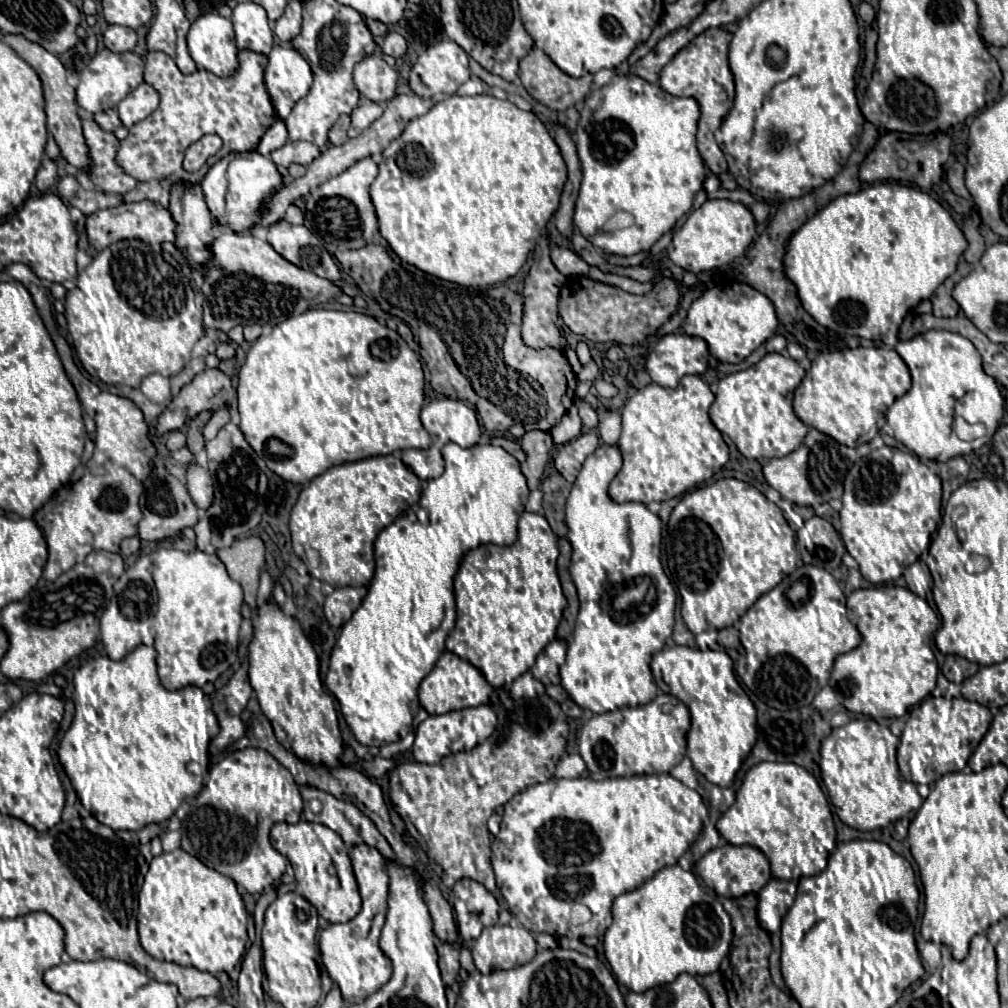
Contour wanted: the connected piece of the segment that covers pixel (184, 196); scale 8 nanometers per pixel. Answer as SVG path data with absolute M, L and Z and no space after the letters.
M184 183L172 185L168 209L178 223L176 245L188 249L194 265L206 263L206 259L210 259L210 255L206 255L206 247L210 245L210 239L214 239L214 227L202 191Z

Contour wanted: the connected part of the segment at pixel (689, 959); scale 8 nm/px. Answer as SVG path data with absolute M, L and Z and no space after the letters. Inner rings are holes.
M678 865L660 869L638 889L616 897L612 905L612 918L612 925L604 935L605 959L616 979L629 991L636 993L642 993L654 985L672 983L680 973L698 977L718 972L732 943L730 915L724 911L722 903L716 897L710 897L698 885L698 879L692 871L684 871Z

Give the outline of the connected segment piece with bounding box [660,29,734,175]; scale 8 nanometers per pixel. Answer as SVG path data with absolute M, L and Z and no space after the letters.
M708 29L706 33L698 35L688 47L678 51L678 55L662 69L660 73L660 87L670 95L678 97L694 97L700 103L702 117L698 121L698 151L706 163L706 167L720 175L728 171L726 157L718 143L714 141L714 131L720 127L724 115L734 105L734 79L730 73L728 63L728 39L722 29Z

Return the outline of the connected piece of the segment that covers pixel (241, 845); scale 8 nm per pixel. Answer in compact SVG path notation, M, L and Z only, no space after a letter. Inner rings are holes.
M254 747L234 751L210 769L208 783L190 805L182 821L182 849L256 895L276 883L288 863L270 845L272 825L280 821L298 823L300 815L302 797L298 785L270 753Z

